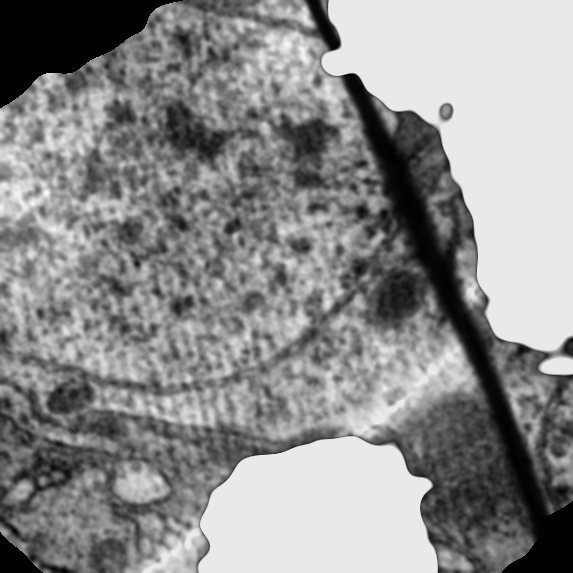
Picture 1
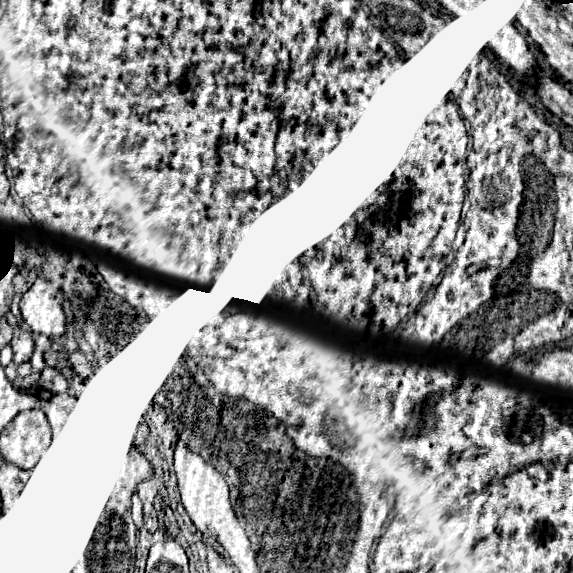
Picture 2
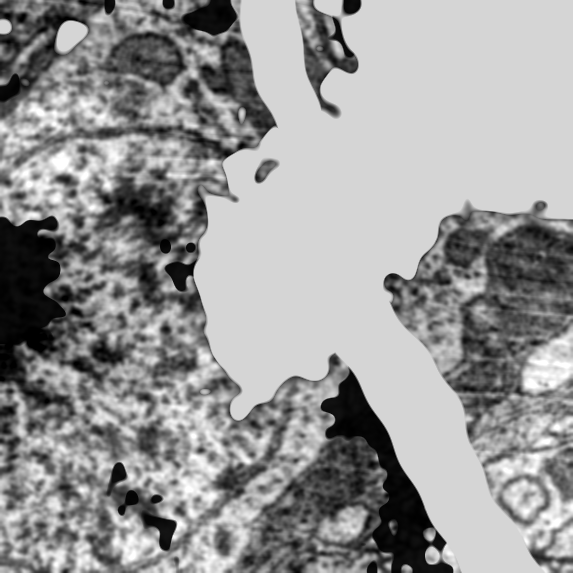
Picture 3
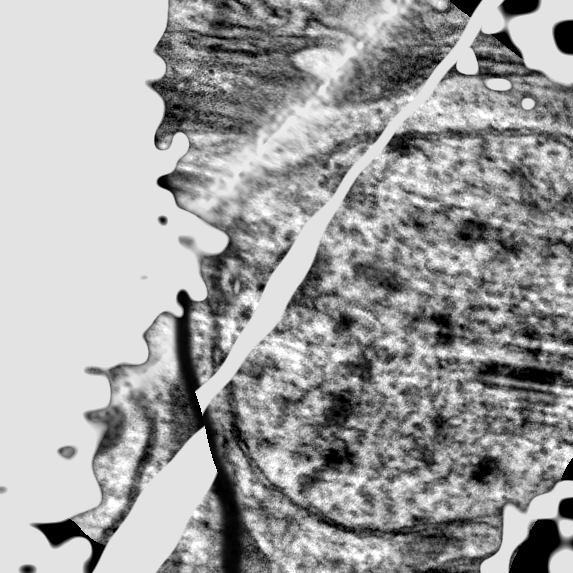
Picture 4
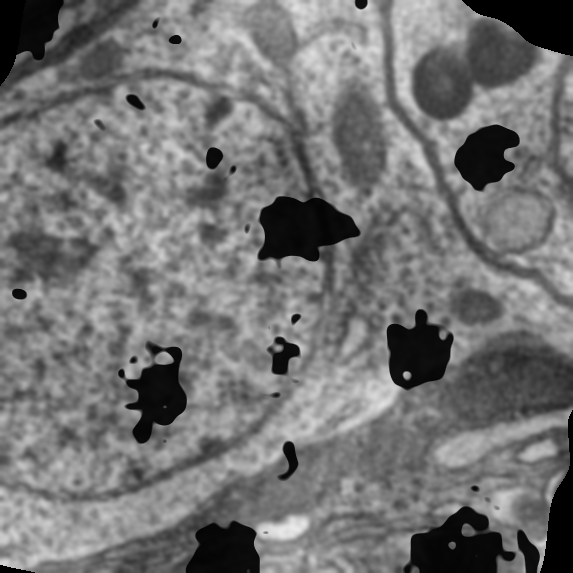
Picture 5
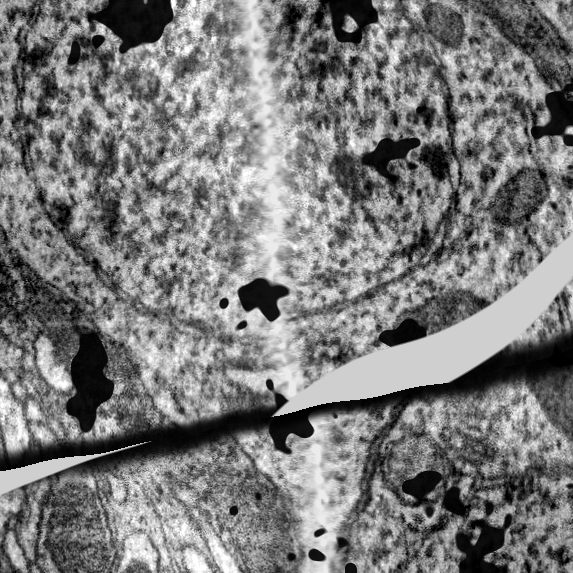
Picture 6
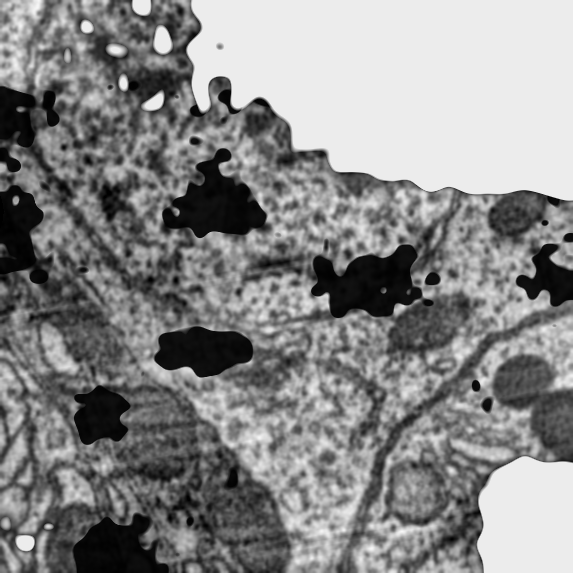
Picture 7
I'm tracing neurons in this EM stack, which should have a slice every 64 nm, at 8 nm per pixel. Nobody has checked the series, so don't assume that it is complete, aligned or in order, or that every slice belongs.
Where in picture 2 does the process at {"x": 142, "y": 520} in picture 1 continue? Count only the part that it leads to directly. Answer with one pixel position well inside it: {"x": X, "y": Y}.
{"x": 23, "y": 349}

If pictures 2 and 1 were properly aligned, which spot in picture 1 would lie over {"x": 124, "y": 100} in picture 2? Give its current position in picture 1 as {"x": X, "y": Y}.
{"x": 62, "y": 224}

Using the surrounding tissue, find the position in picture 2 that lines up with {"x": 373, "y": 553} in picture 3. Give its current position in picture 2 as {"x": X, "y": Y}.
{"x": 10, "y": 337}

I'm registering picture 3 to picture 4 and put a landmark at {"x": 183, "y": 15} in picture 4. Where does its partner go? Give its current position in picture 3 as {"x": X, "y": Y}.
{"x": 510, "y": 472}

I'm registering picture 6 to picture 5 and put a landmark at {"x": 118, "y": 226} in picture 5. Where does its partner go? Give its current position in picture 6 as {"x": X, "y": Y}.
{"x": 285, "y": 84}

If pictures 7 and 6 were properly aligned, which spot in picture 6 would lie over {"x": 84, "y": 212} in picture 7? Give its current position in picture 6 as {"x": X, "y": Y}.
{"x": 84, "y": 236}

